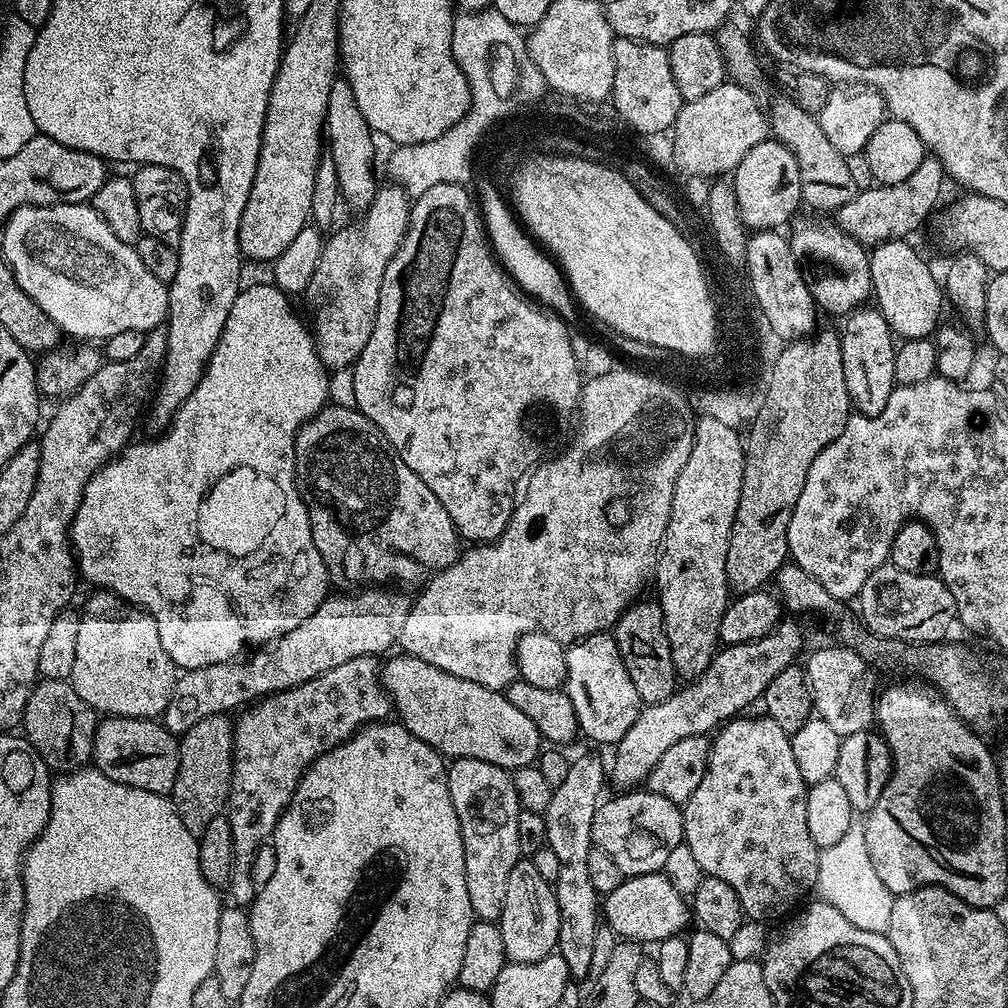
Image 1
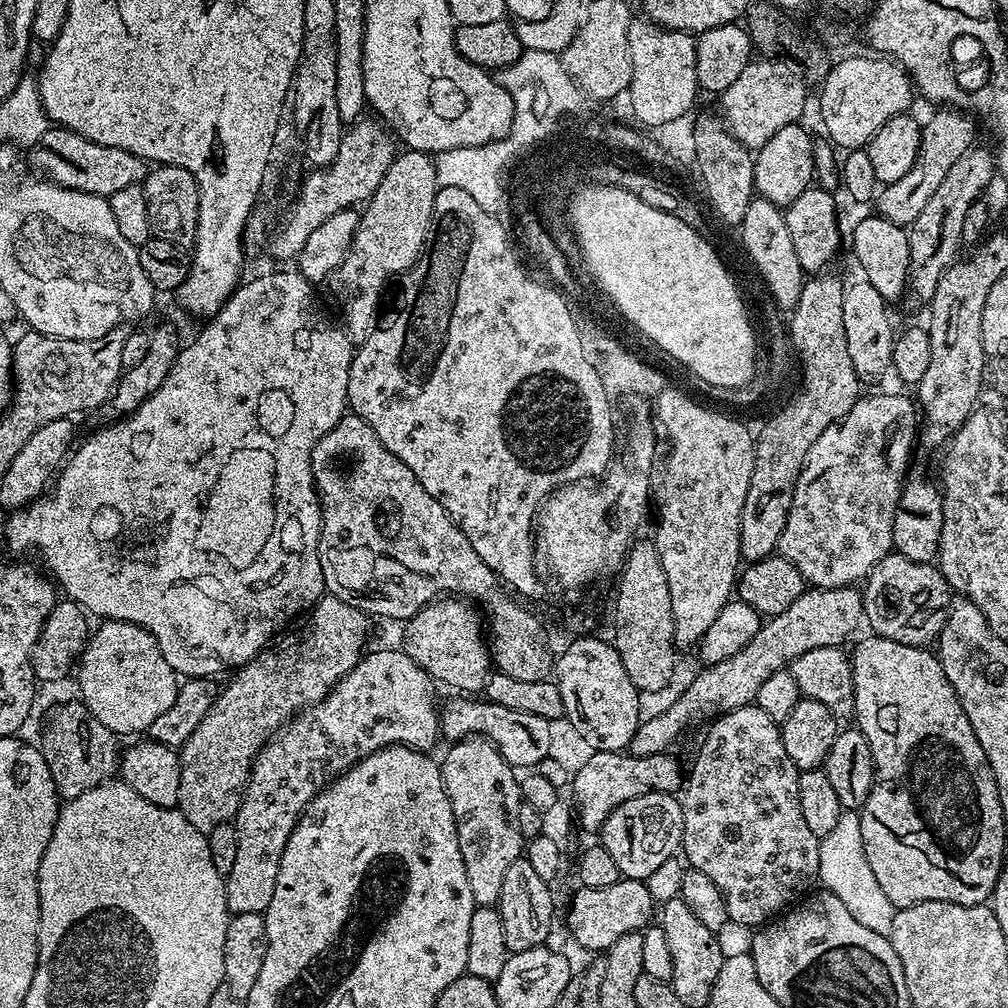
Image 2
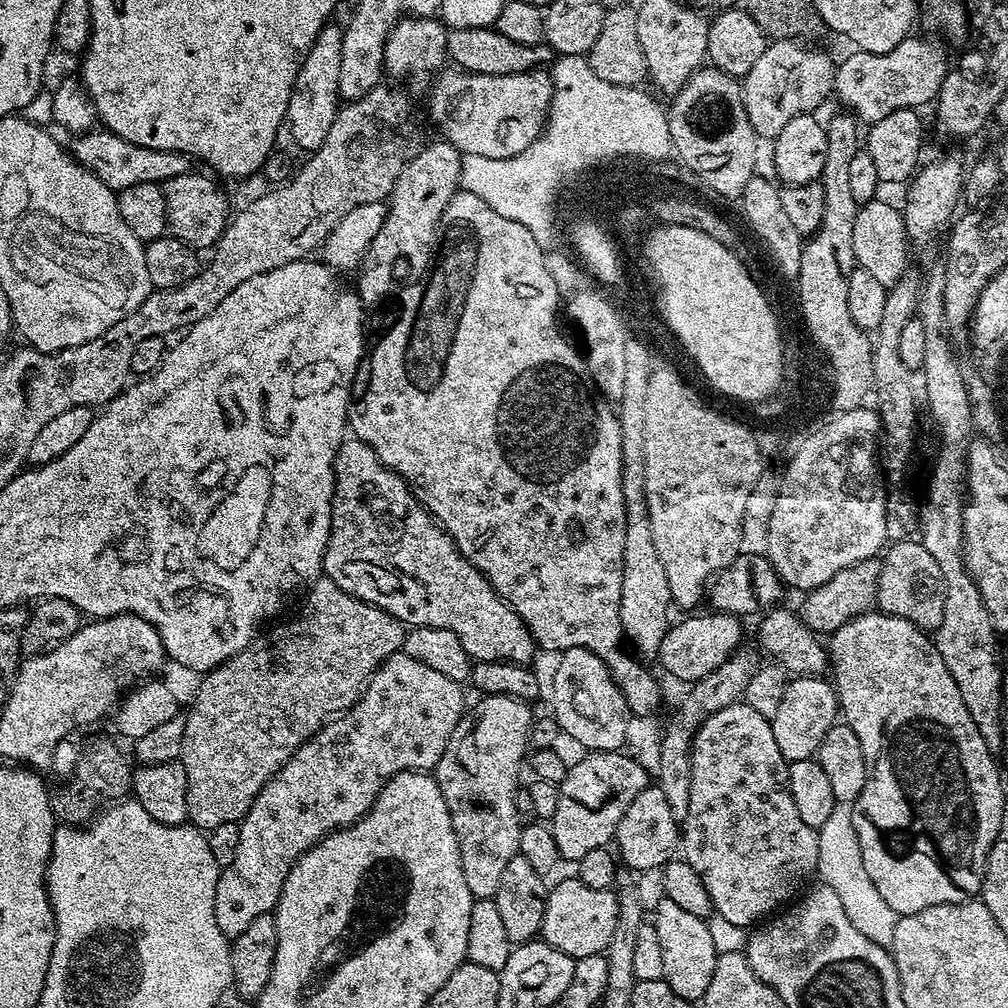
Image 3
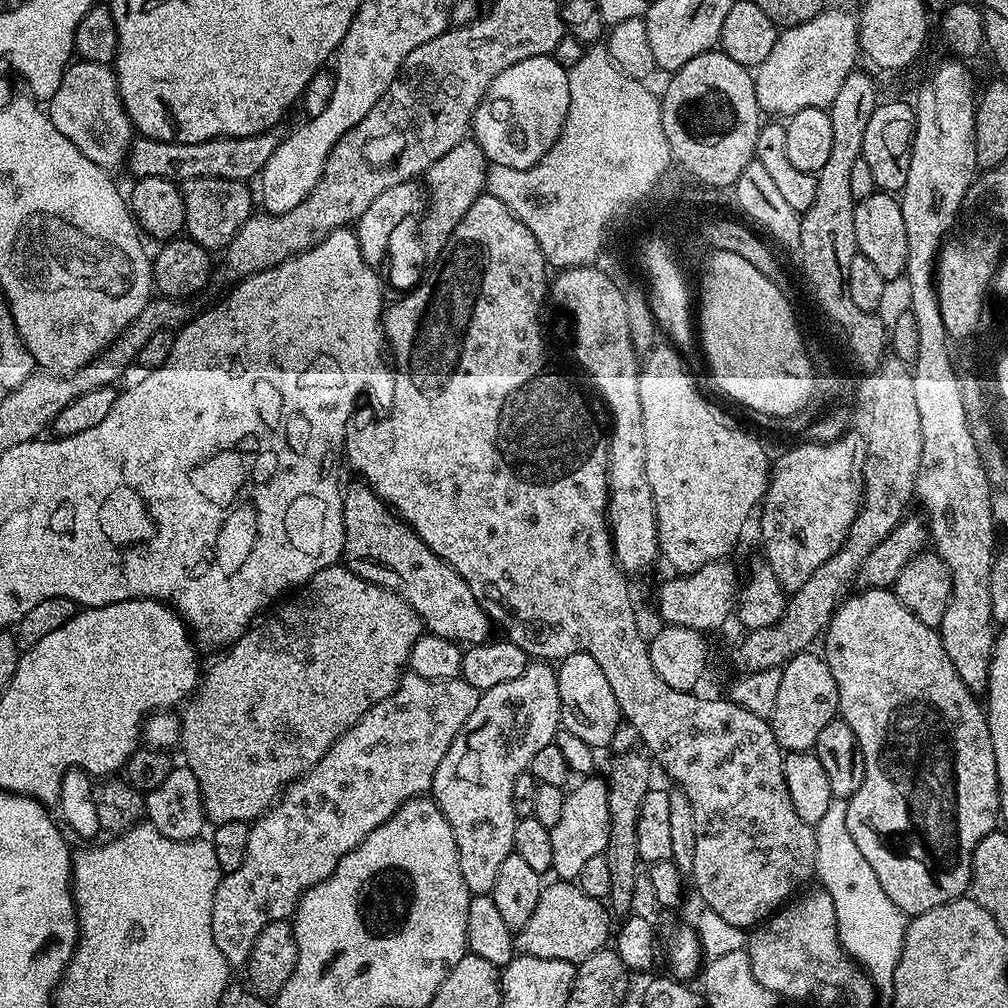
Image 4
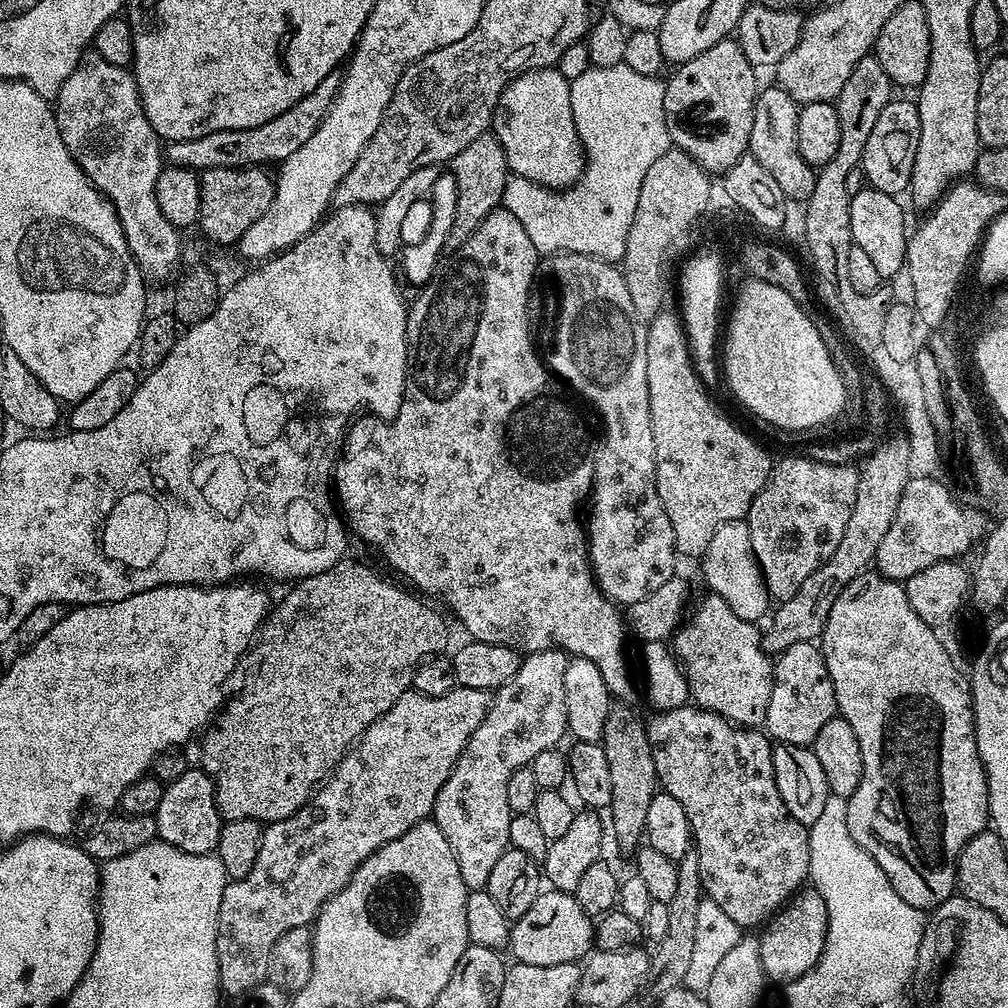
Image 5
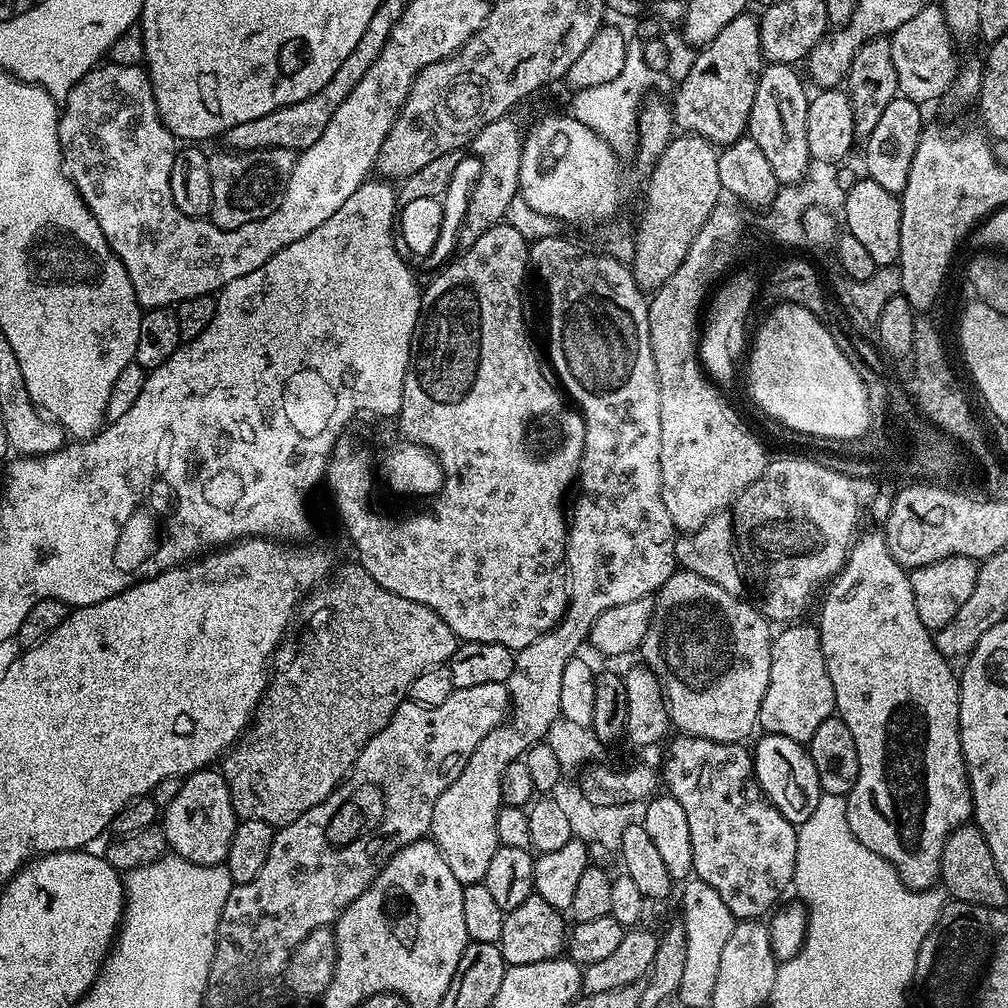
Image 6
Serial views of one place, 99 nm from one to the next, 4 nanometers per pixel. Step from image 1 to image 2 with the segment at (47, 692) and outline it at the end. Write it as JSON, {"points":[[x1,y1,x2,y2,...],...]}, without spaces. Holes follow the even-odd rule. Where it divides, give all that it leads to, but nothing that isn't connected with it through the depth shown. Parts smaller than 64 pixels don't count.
{"points":[[81,702,60,704,44,728,42,751,44,761,54,778,57,793,64,800,78,798,86,790,109,783,117,775,121,749,116,749,118,736,99,722]]}

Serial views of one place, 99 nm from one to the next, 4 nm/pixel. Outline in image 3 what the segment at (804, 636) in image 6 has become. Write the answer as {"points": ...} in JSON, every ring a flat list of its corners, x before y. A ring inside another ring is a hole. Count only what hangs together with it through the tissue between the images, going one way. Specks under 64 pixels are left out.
{"points":[[818,675,789,679,782,706,778,706,778,714,770,718,778,750,782,750,784,759,789,762,813,759,828,731,841,719,840,697,836,694,833,681,824,679,828,678]]}

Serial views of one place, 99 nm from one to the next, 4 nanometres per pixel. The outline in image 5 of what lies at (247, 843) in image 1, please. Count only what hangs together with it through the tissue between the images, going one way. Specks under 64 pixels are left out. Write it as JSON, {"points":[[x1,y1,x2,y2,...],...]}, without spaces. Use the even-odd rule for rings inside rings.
{"points":[[459,686,441,696,427,696,415,690,404,692,402,698,382,714,382,718,363,732,332,775,297,812,264,828,258,858,254,858,254,870,250,870,244,880,228,883,218,910,220,927,216,953,220,990,225,997,247,997,252,989,265,983,272,948,278,938,282,938,286,930,309,927,320,907,348,885,360,863,386,846,386,842,394,842,394,838,432,816,438,790,442,790,456,759,462,754,466,742,470,742,474,730,478,730,482,718,486,718,489,703,489,693]]}

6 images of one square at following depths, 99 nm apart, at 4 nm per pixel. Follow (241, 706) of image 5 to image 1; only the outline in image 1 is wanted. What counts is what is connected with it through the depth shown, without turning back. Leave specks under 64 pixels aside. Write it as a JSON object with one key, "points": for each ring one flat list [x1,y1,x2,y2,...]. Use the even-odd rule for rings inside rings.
{"points":[[227,715,202,718,198,726,190,726,190,730,179,737,180,761,170,799,176,805,178,818,182,818,186,830,197,838,228,807,234,740,234,724]]}

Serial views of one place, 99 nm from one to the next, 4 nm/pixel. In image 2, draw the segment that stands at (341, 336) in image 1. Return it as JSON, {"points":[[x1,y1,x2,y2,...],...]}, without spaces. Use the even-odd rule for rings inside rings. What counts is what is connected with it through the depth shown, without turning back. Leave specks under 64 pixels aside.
{"points":[[404,150,392,161,378,190,367,200,346,258,326,281,337,302,344,304,342,324,353,341,366,339,378,326,376,311,388,279,395,272,407,272,424,251,437,191,433,157,427,152]]}

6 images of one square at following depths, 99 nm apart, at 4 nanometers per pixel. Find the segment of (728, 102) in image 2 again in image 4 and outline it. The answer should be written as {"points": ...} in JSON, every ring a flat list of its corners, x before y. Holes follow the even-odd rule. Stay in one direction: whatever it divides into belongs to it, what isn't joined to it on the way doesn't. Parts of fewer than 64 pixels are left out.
{"points":[[832,6,825,7,810,22,783,29,776,37,774,50,754,72,761,113,787,118,798,110,831,108,842,82,857,67,856,56,858,60,861,55,859,34,857,13]]}

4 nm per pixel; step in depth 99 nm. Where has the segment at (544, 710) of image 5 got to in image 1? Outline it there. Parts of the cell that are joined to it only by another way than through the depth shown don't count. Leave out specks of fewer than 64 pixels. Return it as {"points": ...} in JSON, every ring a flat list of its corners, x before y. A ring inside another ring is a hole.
{"points":[[474,758,453,759,447,765,450,798,458,814,462,830,462,846,466,858,466,891,470,893,470,906,473,917,480,922,499,921,506,906,506,882,510,882,510,870,522,859,518,846,518,814,522,811,520,795,516,792,515,779,505,769,490,762]]}

